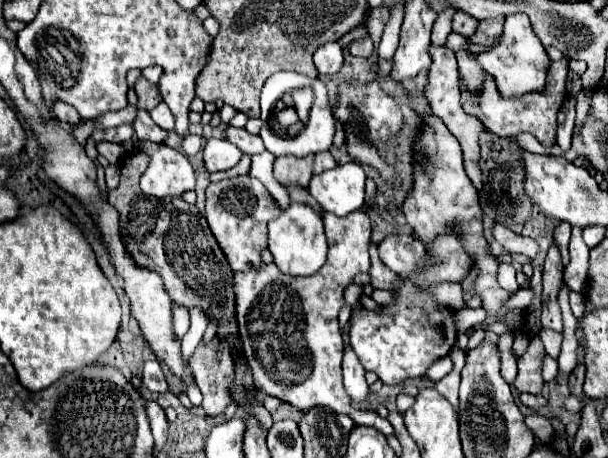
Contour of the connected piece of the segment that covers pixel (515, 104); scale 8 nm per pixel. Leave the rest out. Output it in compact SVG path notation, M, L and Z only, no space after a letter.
M563 57L559 61L551 61L549 71L547 71L547 87L543 91L531 91L521 97L503 97L489 73L483 75L483 87L477 95L469 93L465 89L465 83L461 81L459 89L461 89L463 109L469 115L477 115L477 119L497 137L513 137L521 131L527 131L527 133L533 133L541 145L553 147L555 145L555 131L557 131L557 113L567 99L567 87L565 87L567 63L569 63L567 57Z

